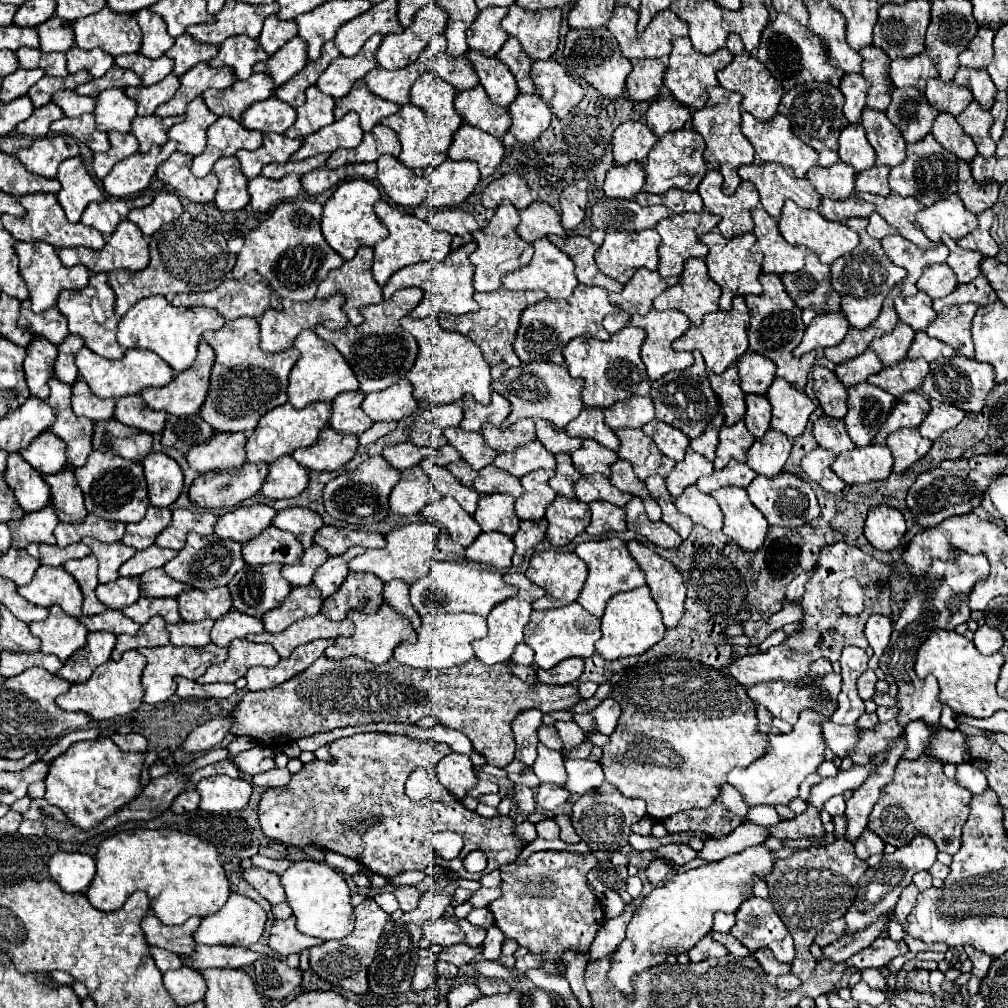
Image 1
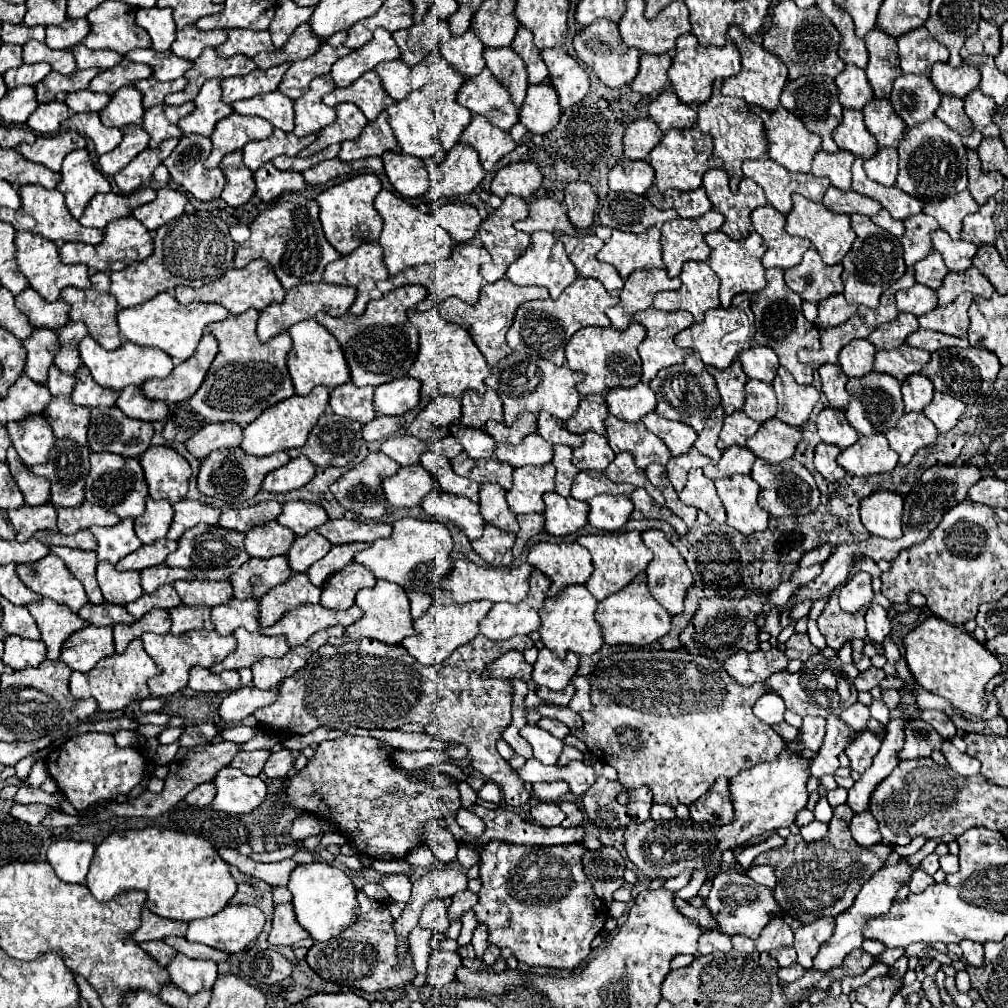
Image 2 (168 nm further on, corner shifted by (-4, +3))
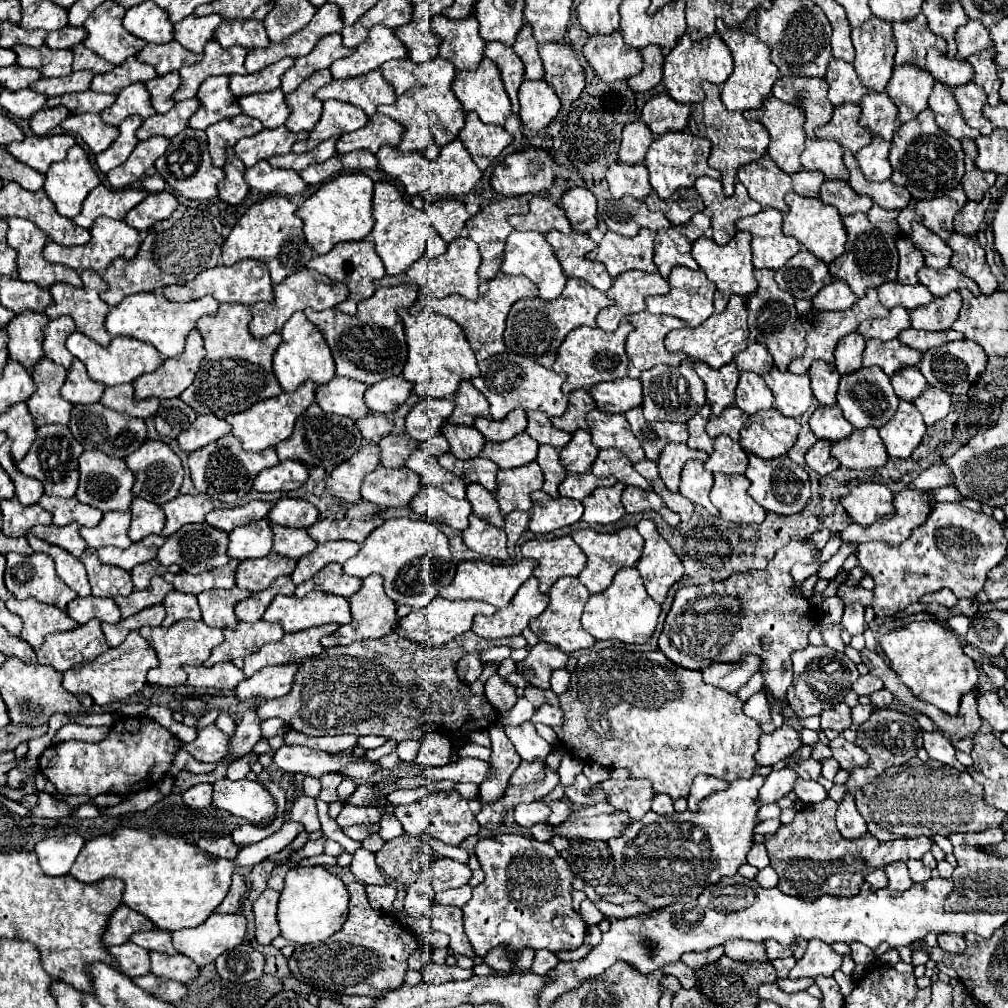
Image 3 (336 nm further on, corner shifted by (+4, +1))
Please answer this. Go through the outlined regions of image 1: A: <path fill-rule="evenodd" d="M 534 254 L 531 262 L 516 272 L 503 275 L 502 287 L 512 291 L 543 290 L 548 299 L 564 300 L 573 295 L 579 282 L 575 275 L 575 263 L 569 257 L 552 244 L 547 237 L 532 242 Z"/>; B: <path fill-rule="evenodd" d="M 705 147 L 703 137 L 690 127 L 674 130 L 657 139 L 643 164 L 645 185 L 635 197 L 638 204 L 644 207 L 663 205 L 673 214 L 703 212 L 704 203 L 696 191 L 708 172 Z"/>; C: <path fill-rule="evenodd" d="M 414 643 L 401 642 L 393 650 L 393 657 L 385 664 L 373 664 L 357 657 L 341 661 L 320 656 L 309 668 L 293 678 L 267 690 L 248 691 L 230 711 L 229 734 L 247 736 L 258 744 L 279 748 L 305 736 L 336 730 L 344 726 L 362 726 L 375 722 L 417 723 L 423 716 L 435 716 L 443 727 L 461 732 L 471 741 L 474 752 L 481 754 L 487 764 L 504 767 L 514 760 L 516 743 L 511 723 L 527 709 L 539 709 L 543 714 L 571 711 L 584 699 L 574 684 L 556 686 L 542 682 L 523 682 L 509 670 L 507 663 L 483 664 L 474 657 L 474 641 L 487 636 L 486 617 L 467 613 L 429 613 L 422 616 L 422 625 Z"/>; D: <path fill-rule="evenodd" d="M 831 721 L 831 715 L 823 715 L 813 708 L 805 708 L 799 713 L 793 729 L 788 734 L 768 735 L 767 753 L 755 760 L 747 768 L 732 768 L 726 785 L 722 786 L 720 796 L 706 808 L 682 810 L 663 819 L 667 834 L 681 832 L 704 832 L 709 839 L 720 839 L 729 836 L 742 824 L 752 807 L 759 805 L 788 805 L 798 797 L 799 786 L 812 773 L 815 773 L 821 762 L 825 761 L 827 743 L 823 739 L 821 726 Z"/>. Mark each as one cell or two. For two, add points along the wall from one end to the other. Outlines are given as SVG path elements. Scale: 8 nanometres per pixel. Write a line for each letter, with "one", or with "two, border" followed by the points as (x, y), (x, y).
A: one
B: two, border (644, 190), (662, 193), (671, 187), (677, 187), (679, 189), (695, 191)
C: two, border (474, 657), (471, 657), (465, 663), (451, 667), (429, 669), (407, 666), (392, 658)
D: two, border (727, 783), (734, 787), (751, 807)

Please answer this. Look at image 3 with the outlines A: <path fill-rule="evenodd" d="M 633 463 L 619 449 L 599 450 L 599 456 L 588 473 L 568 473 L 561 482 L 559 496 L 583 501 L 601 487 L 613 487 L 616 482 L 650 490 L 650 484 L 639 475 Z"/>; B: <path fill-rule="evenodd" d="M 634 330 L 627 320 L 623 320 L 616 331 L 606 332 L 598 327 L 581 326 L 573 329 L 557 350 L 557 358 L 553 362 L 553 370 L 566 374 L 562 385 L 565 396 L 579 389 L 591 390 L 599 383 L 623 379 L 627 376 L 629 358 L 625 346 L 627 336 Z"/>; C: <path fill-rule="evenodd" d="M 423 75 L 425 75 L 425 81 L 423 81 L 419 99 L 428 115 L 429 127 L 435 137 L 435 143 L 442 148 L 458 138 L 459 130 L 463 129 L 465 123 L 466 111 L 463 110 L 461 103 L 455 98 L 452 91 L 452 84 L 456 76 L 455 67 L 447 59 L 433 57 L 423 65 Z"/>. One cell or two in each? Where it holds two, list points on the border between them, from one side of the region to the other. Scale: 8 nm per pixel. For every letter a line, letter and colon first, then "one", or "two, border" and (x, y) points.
A: two, border (589, 472), (596, 476), (609, 475), (616, 481)
B: one
C: one

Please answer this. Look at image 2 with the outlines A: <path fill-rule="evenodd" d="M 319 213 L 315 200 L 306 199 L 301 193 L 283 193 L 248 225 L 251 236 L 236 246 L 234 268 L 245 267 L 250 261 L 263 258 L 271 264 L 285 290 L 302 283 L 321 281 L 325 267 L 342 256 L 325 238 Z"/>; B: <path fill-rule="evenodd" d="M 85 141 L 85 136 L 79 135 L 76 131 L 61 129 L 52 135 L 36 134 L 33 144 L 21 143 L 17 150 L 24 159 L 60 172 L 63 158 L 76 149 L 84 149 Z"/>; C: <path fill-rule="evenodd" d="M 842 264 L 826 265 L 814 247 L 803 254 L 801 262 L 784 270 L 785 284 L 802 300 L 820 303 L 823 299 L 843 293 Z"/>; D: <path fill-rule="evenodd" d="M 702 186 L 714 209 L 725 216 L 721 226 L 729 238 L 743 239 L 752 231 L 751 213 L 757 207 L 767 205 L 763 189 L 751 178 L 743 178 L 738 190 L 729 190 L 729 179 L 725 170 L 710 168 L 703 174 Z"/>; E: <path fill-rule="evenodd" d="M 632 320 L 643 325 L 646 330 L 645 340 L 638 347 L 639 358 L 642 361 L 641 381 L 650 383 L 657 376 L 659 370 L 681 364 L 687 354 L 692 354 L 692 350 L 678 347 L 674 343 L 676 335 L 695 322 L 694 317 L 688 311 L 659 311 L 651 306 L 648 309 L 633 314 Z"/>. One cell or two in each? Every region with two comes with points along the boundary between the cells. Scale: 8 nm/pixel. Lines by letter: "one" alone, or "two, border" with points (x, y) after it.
A: one
B: one
C: one
D: one
E: one

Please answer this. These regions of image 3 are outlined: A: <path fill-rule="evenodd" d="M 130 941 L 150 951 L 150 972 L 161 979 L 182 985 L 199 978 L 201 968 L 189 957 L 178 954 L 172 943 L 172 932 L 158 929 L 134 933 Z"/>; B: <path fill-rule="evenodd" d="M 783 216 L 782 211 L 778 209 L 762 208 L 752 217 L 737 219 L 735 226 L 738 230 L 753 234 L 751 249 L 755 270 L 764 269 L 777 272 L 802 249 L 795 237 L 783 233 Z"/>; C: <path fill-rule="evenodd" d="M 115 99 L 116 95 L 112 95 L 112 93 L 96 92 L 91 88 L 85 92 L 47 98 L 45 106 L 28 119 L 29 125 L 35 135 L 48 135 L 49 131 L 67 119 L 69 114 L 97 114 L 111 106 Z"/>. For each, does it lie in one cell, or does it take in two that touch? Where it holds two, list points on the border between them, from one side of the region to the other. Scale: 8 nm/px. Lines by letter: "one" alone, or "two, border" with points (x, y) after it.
A: two, border (150, 952), (154, 950), (168, 954), (177, 954)
B: one
C: two, border (45, 106), (52, 107), (61, 104), (69, 113)

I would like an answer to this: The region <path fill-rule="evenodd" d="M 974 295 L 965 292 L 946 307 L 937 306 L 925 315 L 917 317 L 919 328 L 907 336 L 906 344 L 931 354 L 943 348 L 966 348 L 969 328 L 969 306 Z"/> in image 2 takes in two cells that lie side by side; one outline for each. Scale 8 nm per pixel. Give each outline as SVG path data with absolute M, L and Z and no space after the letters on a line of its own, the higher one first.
M965 292L958 295L950 305L937 306L925 315L917 317L919 328L967 338L970 322L968 312L973 297L972 293Z
M922 328L907 336L906 344L917 349L930 351L931 354L943 348L966 348L970 346L969 340L965 337L955 337Z

